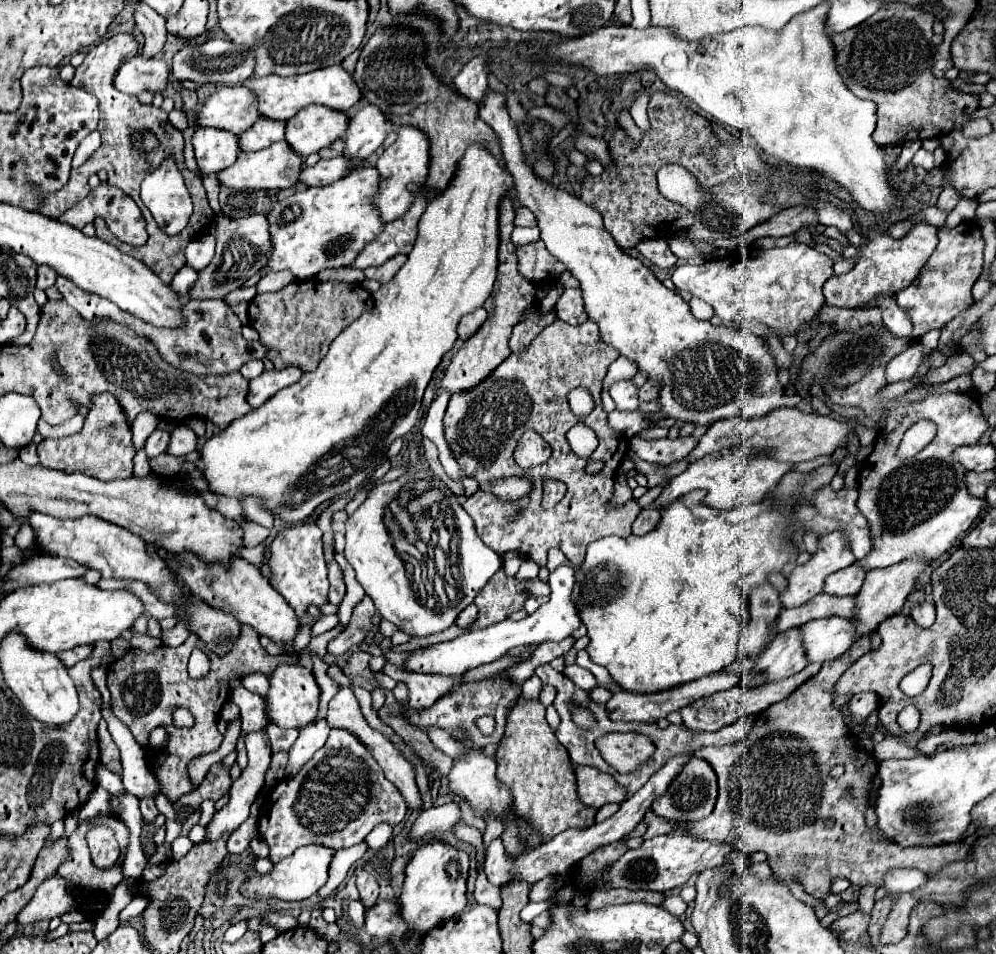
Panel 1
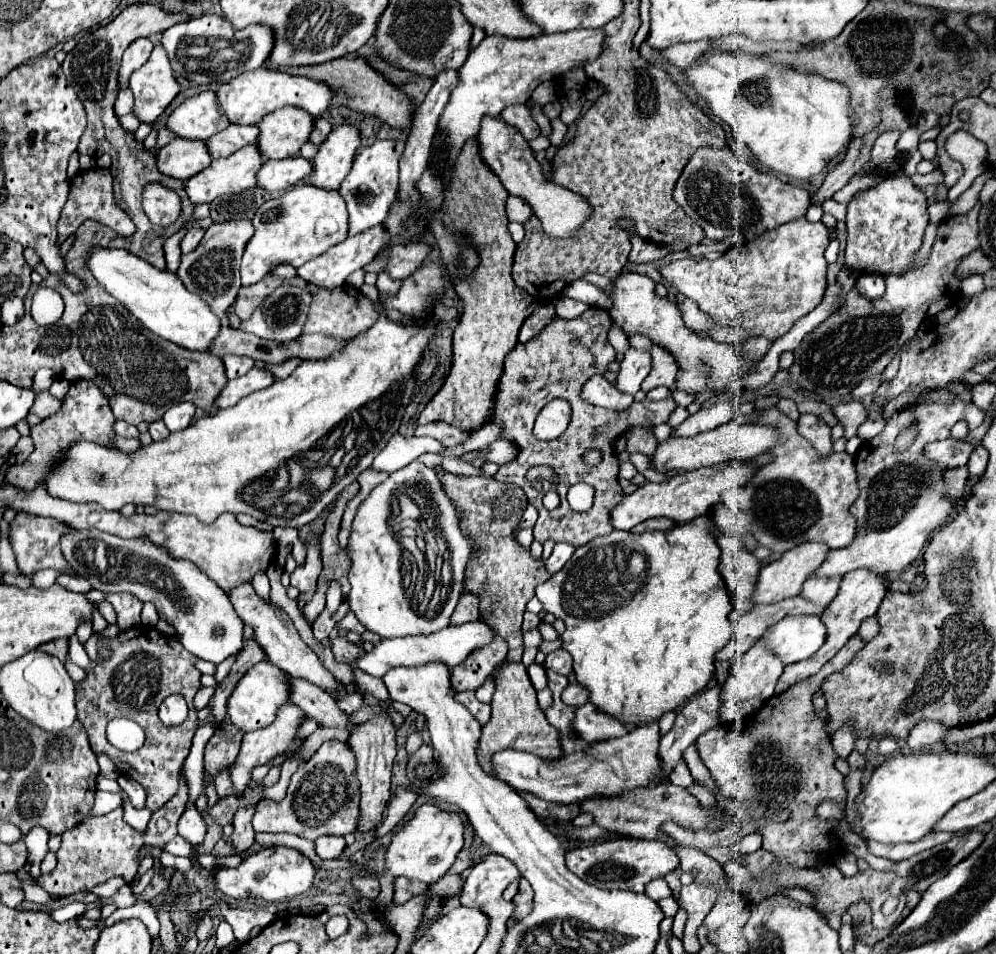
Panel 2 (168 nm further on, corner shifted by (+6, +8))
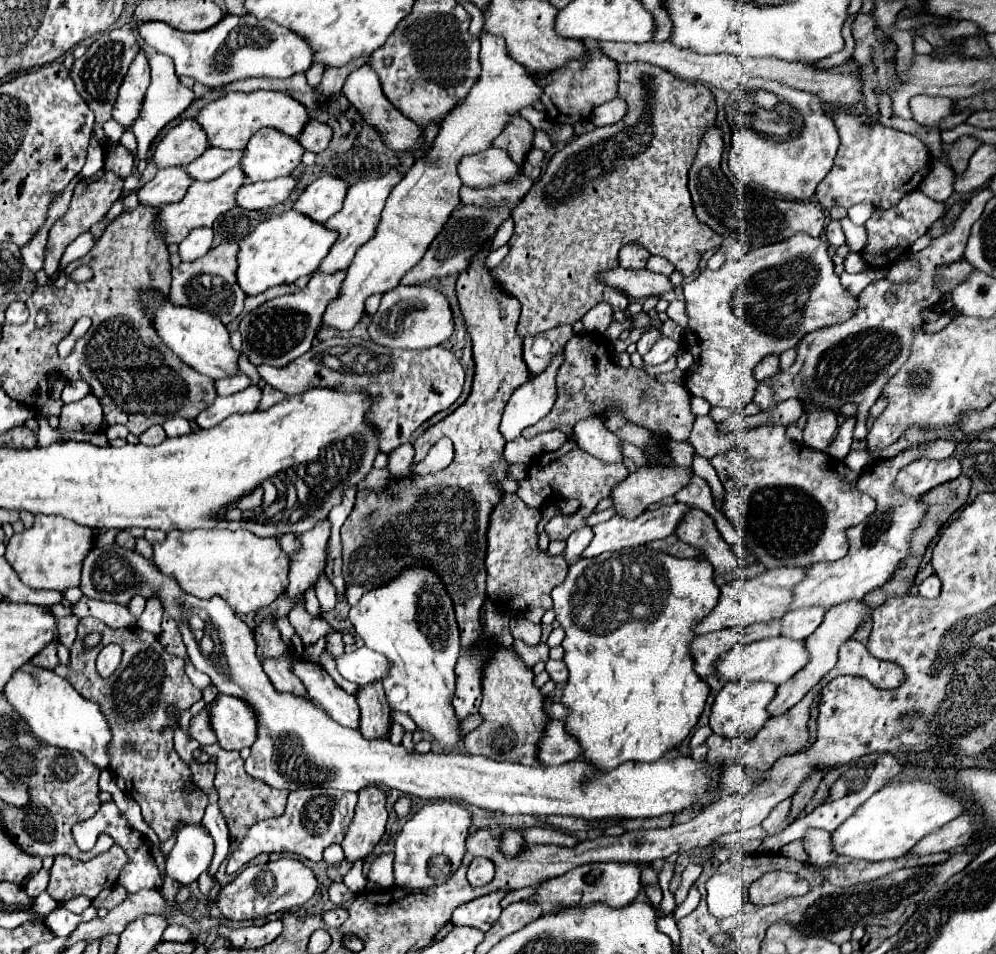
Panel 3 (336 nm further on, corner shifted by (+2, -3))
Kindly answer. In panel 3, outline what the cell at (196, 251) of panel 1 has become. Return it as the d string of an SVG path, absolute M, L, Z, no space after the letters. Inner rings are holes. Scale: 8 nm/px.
M211 228L191 230L189 236L179 244L179 256L181 258L199 258L199 256L207 254L207 250L211 248L211 242L213 242L213 230Z

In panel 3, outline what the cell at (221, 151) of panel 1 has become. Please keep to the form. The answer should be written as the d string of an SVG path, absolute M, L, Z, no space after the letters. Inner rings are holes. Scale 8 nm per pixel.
M173 166L173 168L163 168L157 172L157 176L141 186L139 190L139 204L159 208L171 202L179 202L187 188L191 186L191 178L187 176L185 168Z

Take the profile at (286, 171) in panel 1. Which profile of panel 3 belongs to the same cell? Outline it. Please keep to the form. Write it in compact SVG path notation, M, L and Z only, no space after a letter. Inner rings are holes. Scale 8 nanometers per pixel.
M239 166L227 170L223 176L209 180L209 182L193 182L181 202L165 204L157 210L155 218L155 232L165 240L165 244L179 244L191 228L201 228L207 226L211 228L215 218L235 206L235 192L245 184L245 174L239 170Z

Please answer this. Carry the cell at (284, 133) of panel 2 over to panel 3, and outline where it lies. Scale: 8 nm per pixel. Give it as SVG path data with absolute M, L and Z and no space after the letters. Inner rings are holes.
M263 128L251 136L239 166L249 182L275 180L289 176L301 162L303 152L303 146L295 138L283 136L273 128Z

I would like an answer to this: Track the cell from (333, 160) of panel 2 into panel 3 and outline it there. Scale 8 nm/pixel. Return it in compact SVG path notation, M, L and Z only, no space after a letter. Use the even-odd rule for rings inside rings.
M323 176L303 190L303 194L293 204L293 210L319 224L325 224L325 220L329 220L343 206L345 192L347 182L333 176Z

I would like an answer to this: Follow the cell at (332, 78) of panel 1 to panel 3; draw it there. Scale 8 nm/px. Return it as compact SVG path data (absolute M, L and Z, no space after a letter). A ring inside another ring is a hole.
M257 90L257 92L227 92L221 98L209 102L195 120L207 134L207 142L213 148L223 150L243 150L247 146L247 140L261 128L275 128L287 136L297 138L307 122L307 110L303 104L293 100L291 96L285 96L283 92L269 92L269 90Z

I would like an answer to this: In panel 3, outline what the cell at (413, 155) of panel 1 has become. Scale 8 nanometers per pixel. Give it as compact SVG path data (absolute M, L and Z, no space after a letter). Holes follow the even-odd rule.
M391 170L387 174L383 174L381 178L377 180L359 180L357 184L353 184L349 190L347 190L347 196L345 196L345 202L343 202L343 208L331 216L325 224L327 228L333 228L333 232L337 232L337 240L335 244L331 246L331 252L323 258L323 264L319 264L319 268L315 270L317 274L335 274L335 272L341 272L345 270L353 256L355 256L355 250L365 244L373 234L375 234L375 228L379 224L379 218L381 218L381 212L383 212L383 206L385 206L385 200L391 192L391 188L395 184L399 184L401 180L401 174L397 170Z

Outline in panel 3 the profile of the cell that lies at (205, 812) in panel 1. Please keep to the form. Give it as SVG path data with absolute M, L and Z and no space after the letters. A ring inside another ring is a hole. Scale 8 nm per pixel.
M185 824L177 832L173 850L165 860L165 874L187 886L199 878L213 858L213 838L203 824Z

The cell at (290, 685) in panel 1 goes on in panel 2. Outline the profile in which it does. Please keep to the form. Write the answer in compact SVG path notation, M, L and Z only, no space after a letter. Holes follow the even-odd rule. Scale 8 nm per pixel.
M261 661L253 665L243 675L243 679L239 681L233 695L227 701L229 723L233 723L243 731L255 731L271 725L271 721L275 721L275 713L279 711L279 705L285 705L291 701L291 685L287 685L287 681L289 681L289 675L275 669L275 665L271 665L269 661Z

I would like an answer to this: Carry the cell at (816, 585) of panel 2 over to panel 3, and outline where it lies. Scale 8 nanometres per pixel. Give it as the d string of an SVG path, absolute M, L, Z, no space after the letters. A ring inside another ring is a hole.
M801 608L795 612L787 612L781 618L781 628L783 628L781 636L793 638L793 640L805 640L821 624L823 614L825 614L825 608Z

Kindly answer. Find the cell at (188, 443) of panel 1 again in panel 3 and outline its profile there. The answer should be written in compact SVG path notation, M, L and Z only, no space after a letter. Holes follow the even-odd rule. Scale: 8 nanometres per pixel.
M151 426L149 430L145 430L145 432L139 436L139 442L145 444L145 446L157 446L157 444L161 444L165 438L167 438L167 434L165 434L165 430L163 430L161 426Z

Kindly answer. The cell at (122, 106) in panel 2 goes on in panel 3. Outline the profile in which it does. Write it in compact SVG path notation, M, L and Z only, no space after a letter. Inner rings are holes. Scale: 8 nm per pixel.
M109 120L109 122L105 122L105 124L103 124L103 132L105 132L105 136L107 136L107 140L109 140L111 144L117 144L117 142L121 140L123 126L115 124L115 120Z

